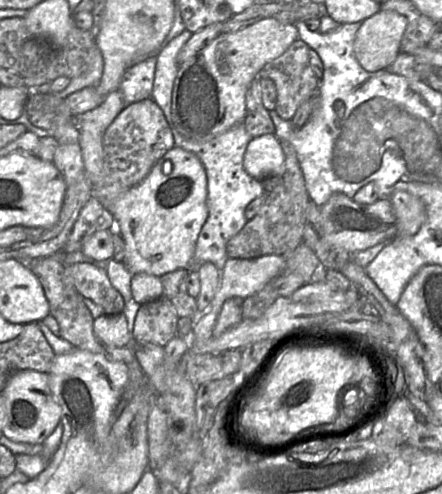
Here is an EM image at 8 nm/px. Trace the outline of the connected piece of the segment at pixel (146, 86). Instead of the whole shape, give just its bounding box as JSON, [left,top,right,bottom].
[118,56,157,105]

